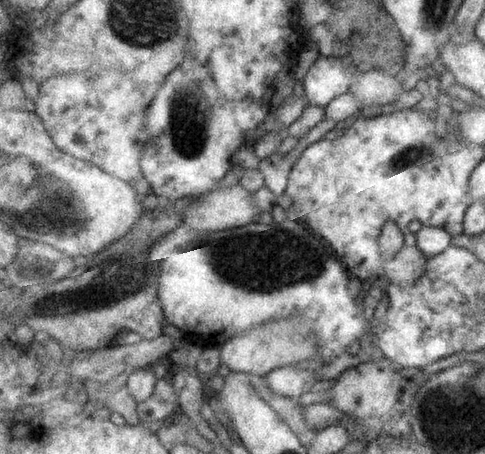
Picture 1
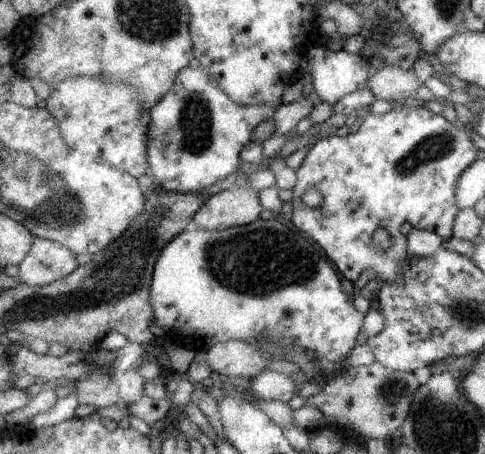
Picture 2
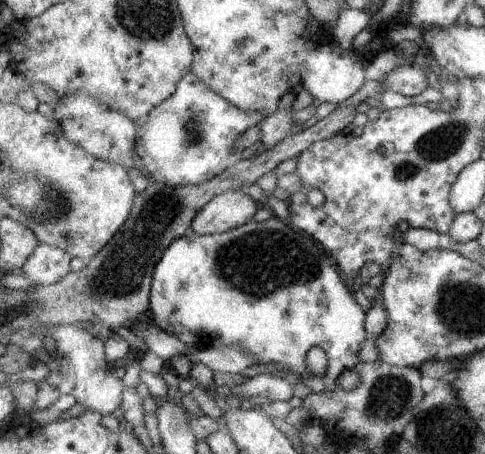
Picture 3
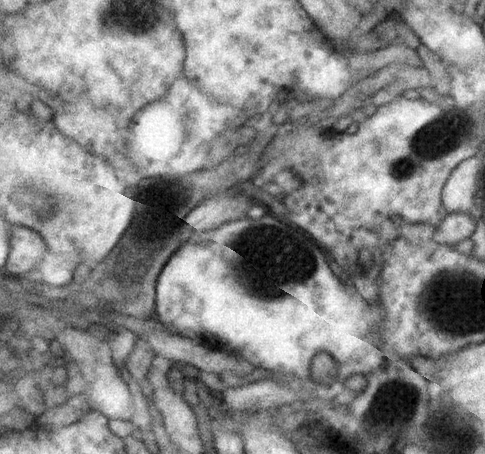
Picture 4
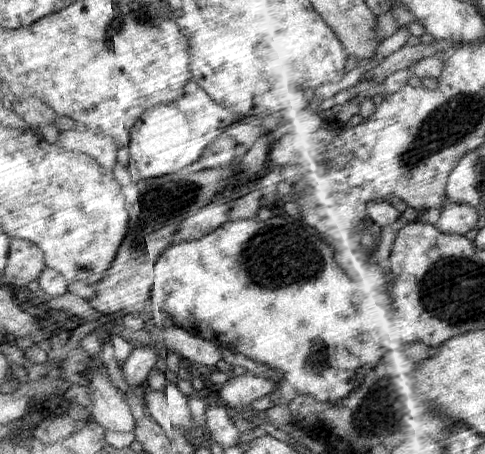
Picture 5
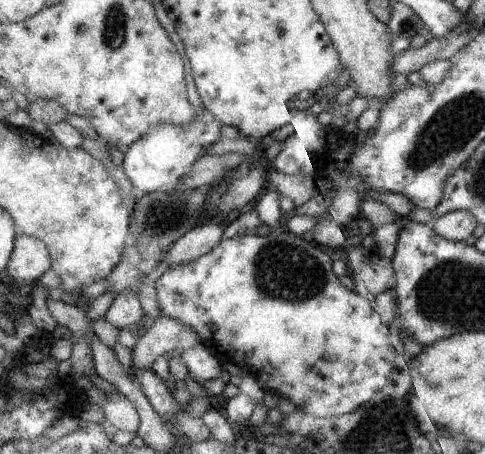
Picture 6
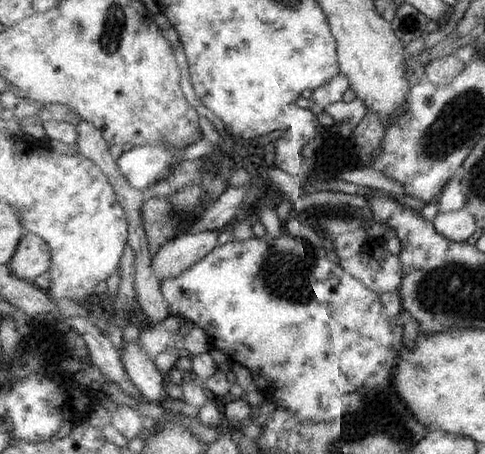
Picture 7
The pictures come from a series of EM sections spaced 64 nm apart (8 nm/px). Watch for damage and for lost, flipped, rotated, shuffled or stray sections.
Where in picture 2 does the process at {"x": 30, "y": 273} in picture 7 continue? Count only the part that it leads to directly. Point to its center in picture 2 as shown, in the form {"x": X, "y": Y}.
{"x": 16, "y": 241}

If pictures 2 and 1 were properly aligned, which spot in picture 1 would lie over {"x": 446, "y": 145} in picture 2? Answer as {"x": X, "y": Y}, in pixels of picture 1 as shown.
{"x": 436, "y": 148}

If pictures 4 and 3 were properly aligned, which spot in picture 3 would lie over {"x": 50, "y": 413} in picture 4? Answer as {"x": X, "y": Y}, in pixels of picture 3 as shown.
{"x": 44, "y": 409}

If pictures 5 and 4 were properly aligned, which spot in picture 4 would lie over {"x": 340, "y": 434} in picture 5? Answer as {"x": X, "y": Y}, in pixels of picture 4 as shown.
{"x": 345, "y": 442}

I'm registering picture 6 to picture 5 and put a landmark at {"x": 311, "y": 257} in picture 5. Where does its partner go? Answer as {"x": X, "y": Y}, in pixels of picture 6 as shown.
{"x": 314, "y": 271}

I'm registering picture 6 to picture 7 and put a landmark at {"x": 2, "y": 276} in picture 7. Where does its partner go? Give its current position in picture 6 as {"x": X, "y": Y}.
{"x": 3, "y": 275}

